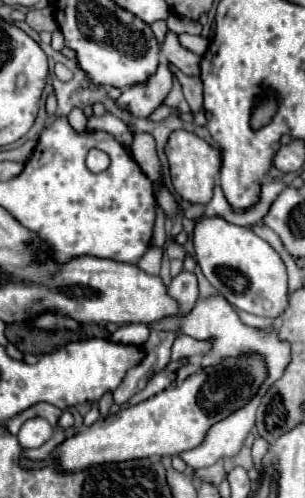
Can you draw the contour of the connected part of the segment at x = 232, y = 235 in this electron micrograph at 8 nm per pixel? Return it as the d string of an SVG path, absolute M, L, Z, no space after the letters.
M202 217L194 229L196 261L206 279L234 307L262 317L280 317L288 307L288 273L280 255L252 229L222 221L222 217Z

